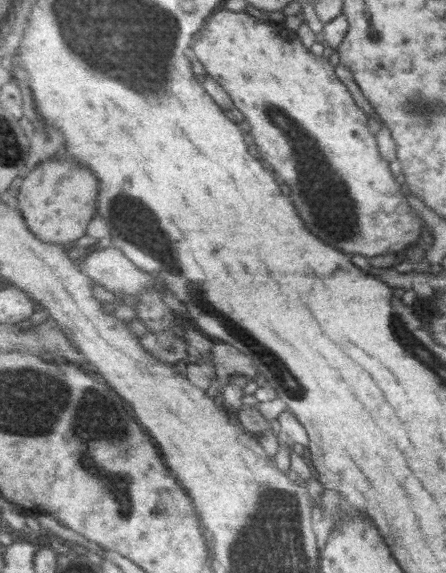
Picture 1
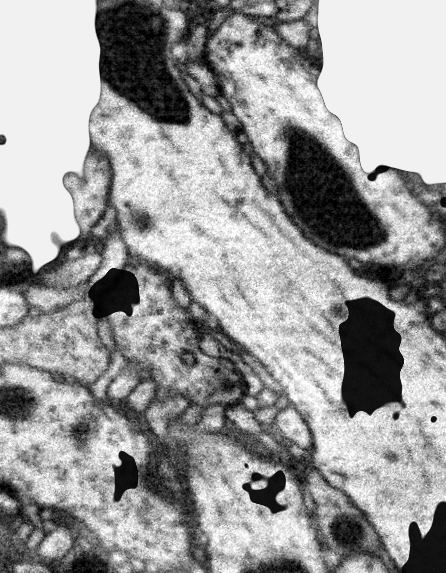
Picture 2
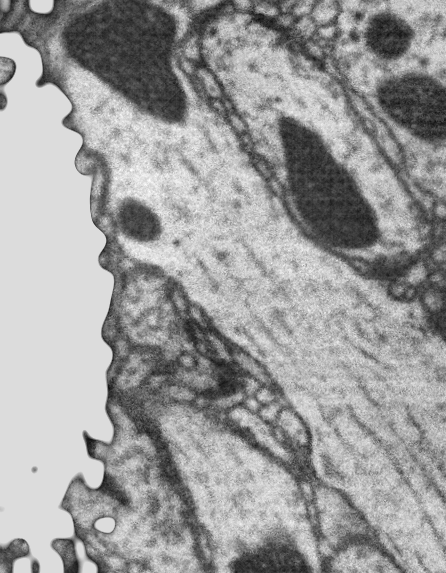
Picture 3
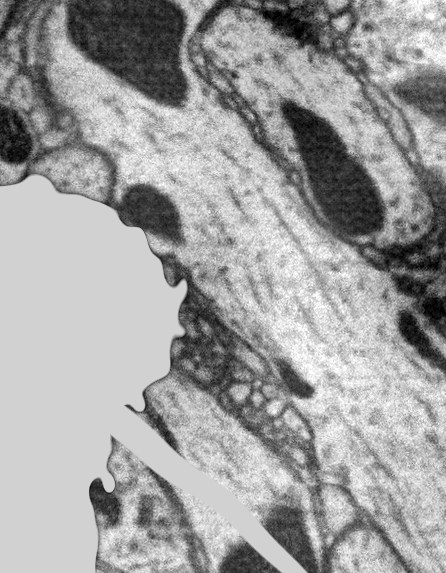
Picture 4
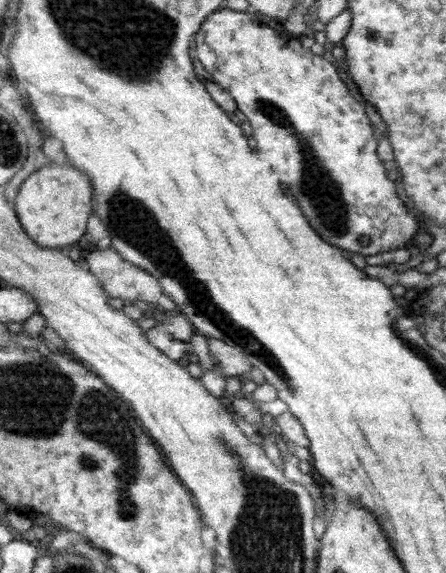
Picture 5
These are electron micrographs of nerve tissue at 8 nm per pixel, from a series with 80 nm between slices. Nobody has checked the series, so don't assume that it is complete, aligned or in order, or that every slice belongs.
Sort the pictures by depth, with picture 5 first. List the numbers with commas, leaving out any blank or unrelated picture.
5, 1, 4, 3, 2

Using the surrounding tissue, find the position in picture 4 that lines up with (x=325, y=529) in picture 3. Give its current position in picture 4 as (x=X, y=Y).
(x=330, y=524)

